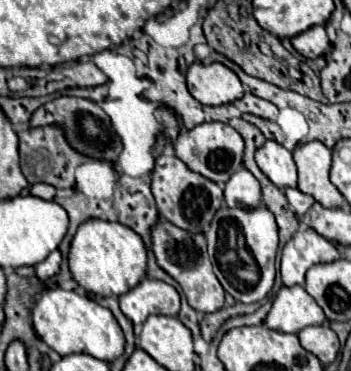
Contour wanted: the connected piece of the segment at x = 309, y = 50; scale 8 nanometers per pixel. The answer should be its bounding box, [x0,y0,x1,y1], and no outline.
[290,24,330,58]

